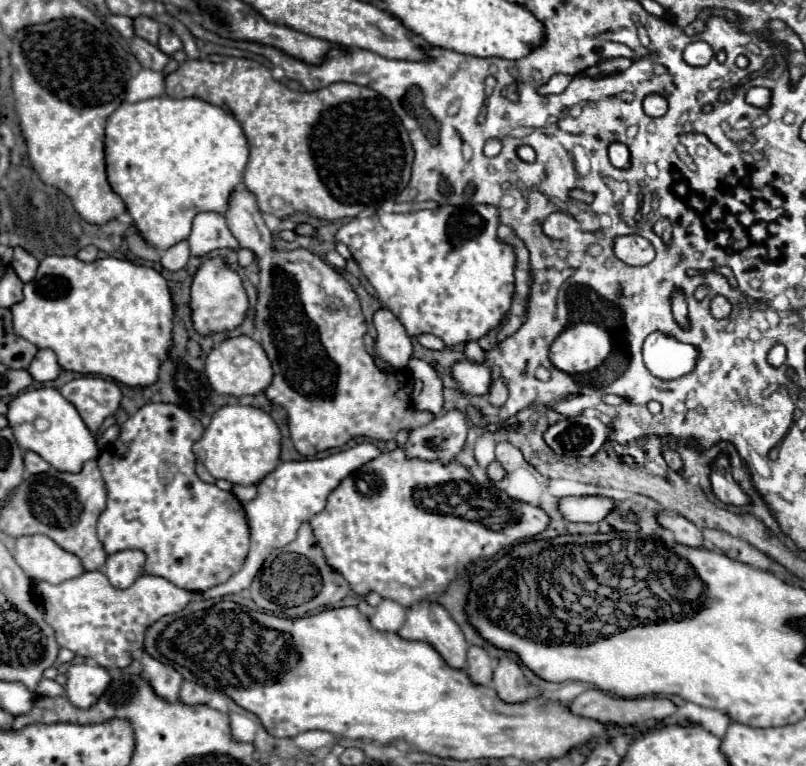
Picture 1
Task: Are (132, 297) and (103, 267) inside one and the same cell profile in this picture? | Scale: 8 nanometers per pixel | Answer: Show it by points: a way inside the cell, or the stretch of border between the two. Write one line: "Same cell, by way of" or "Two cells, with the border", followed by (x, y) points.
Same cell, by way of (124, 276)

